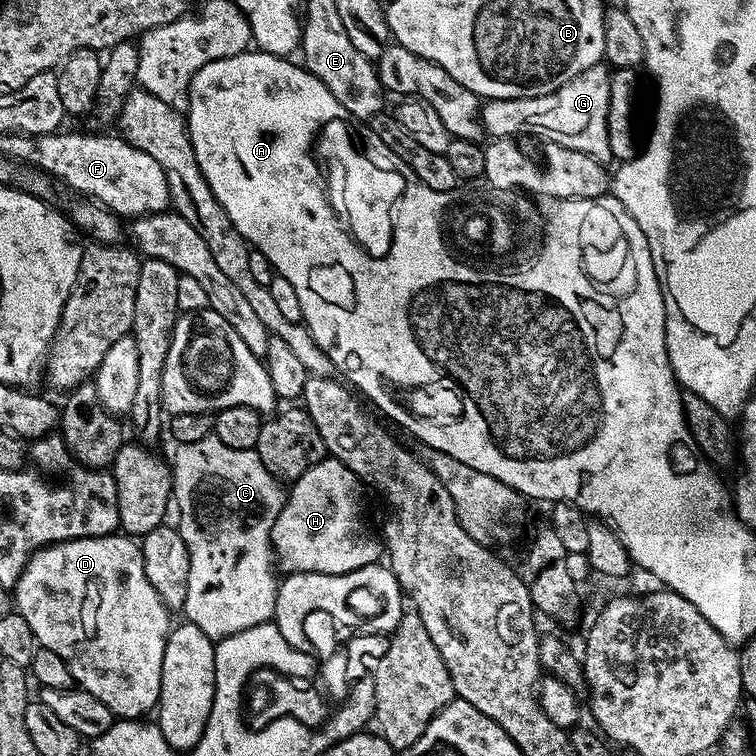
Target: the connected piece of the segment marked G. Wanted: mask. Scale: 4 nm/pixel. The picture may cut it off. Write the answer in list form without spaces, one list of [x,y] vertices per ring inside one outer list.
[[[601,62],[590,66],[590,70],[582,70],[582,74],[570,78],[566,86],[558,86],[558,90],[545,96],[484,100],[480,110],[480,122],[489,137],[548,136],[544,138],[549,144],[590,154],[590,158],[607,165],[612,160],[610,138],[606,134],[606,122],[610,114],[611,77],[609,65]]]

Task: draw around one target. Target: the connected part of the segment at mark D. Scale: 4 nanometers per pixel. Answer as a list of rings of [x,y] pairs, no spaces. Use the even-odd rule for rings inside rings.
[[[127,534],[91,536],[37,548],[16,583],[14,608],[26,618],[37,645],[54,650],[66,662],[73,681],[104,702],[116,718],[144,718],[151,708],[153,711],[159,705],[170,609],[162,602],[158,590],[150,586],[139,543],[133,537]]]

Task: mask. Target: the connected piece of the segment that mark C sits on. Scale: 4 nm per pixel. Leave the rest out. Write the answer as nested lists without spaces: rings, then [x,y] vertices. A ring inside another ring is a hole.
[[[215,434],[202,438],[198,442],[179,445],[175,449],[176,457],[171,457],[170,467],[172,470],[172,494],[174,497],[174,512],[180,515],[178,527],[182,538],[188,547],[190,554],[190,574],[188,575],[188,585],[186,586],[186,598],[184,599],[183,615],[186,614],[187,623],[198,626],[202,634],[206,634],[214,642],[219,642],[230,634],[236,634],[238,630],[248,630],[250,626],[269,623],[276,614],[276,590],[278,587],[277,577],[272,577],[274,572],[274,553],[272,550],[272,527],[278,518],[278,514],[284,509],[286,492],[281,481],[276,480],[262,466],[262,458],[258,458],[255,450],[230,450],[226,442],[222,442]]]

